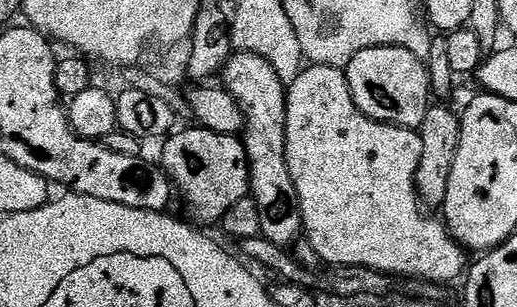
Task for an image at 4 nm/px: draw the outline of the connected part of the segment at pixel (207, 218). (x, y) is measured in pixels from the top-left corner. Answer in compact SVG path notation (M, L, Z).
M200 127L174 132L164 142L165 154L160 164L173 182L173 188L185 200L192 220L198 226L216 226L239 203L249 196L249 160L245 154L245 142L240 136L219 135Z

